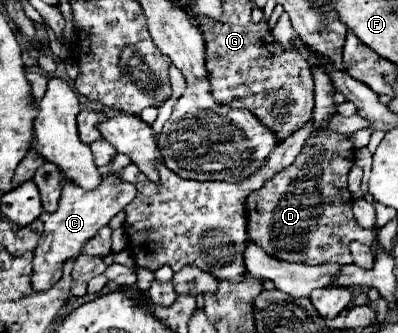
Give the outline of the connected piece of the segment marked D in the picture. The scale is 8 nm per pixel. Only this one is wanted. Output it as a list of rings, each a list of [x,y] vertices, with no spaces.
[[[320,66],[314,68],[314,124],[318,130],[304,144],[300,156],[290,168],[286,168],[286,172],[278,172],[274,180],[248,196],[248,234],[266,254],[284,262],[318,266],[328,264],[330,260],[338,260],[346,264],[350,262],[348,244],[352,240],[358,240],[366,246],[372,246],[374,230],[360,228],[356,224],[352,212],[352,194],[346,184],[348,172],[354,164],[354,142],[352,136],[344,136],[338,132],[324,134],[328,120],[336,114],[336,102],[332,98],[336,90],[326,70],[320,70]]]

